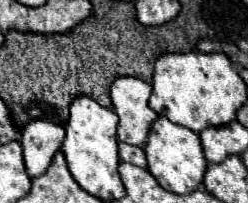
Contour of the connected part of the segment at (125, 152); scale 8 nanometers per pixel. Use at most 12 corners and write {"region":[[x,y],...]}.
{"region":[[119,142],[123,162],[147,166],[145,152],[139,146]]}

